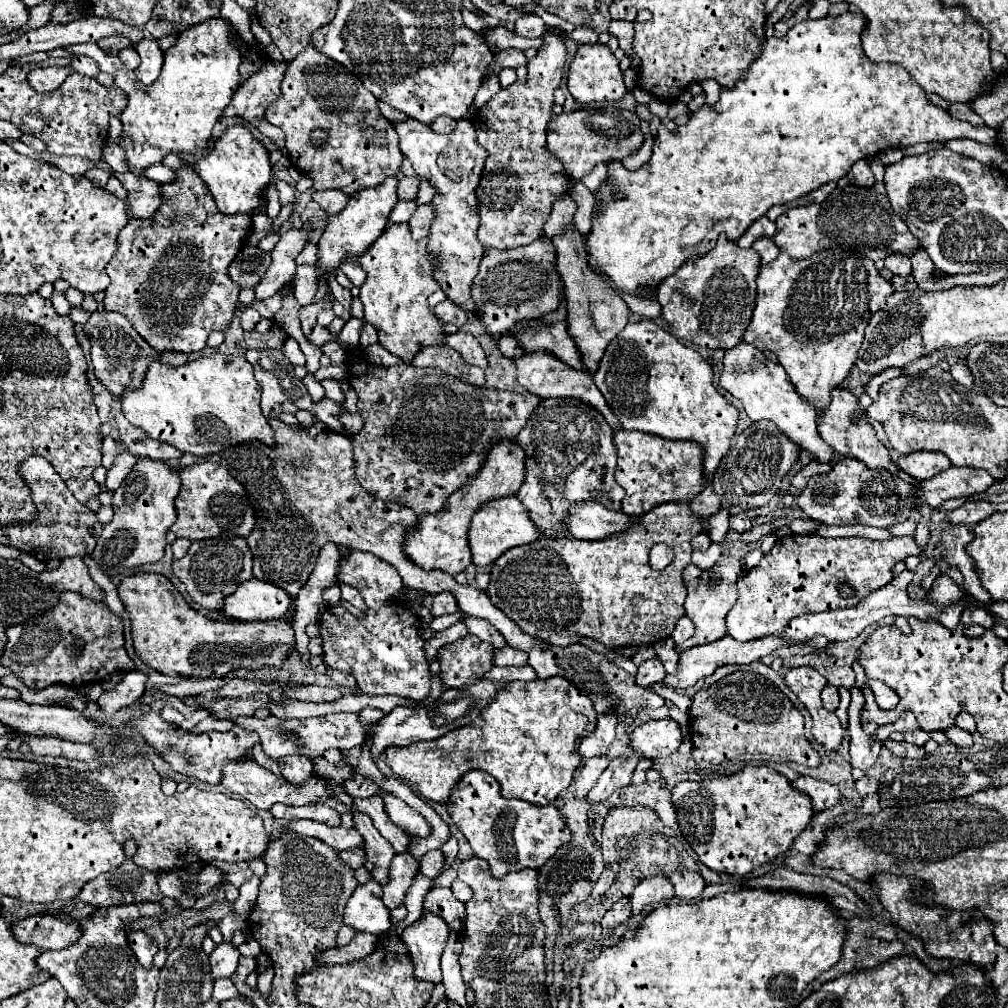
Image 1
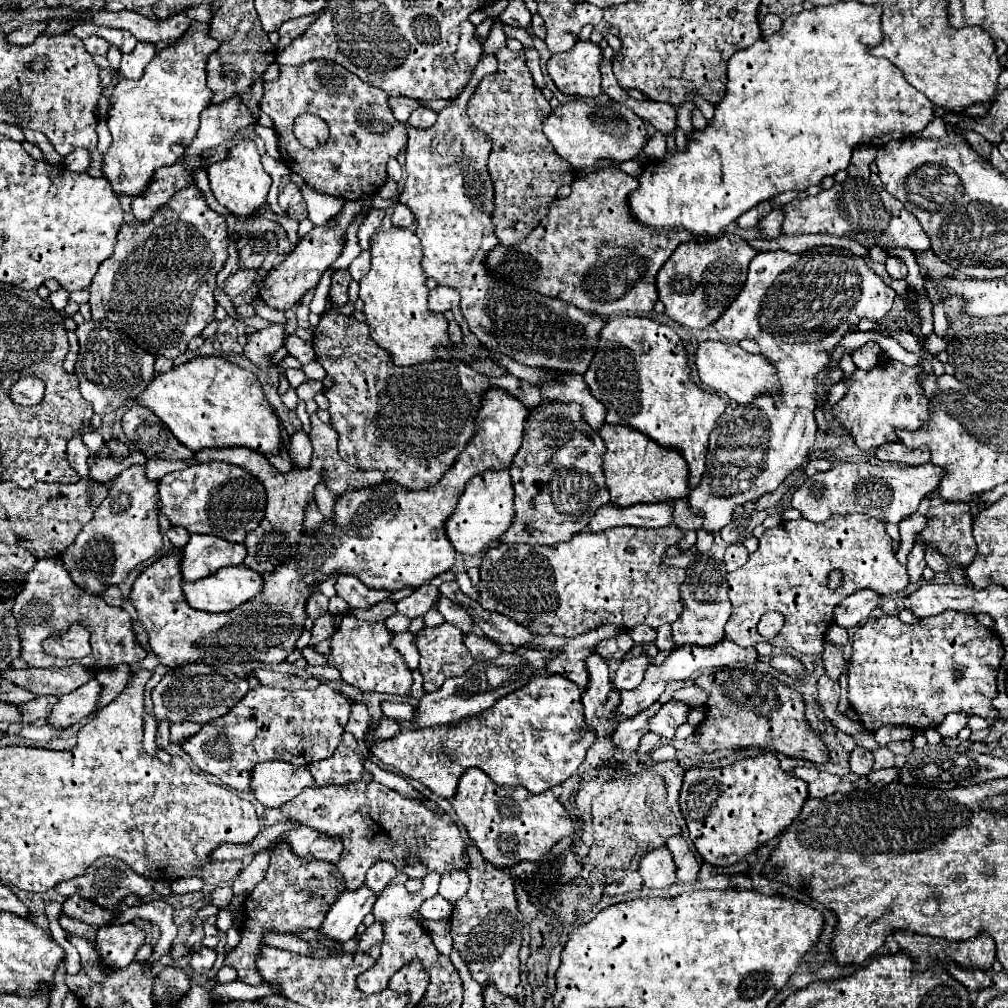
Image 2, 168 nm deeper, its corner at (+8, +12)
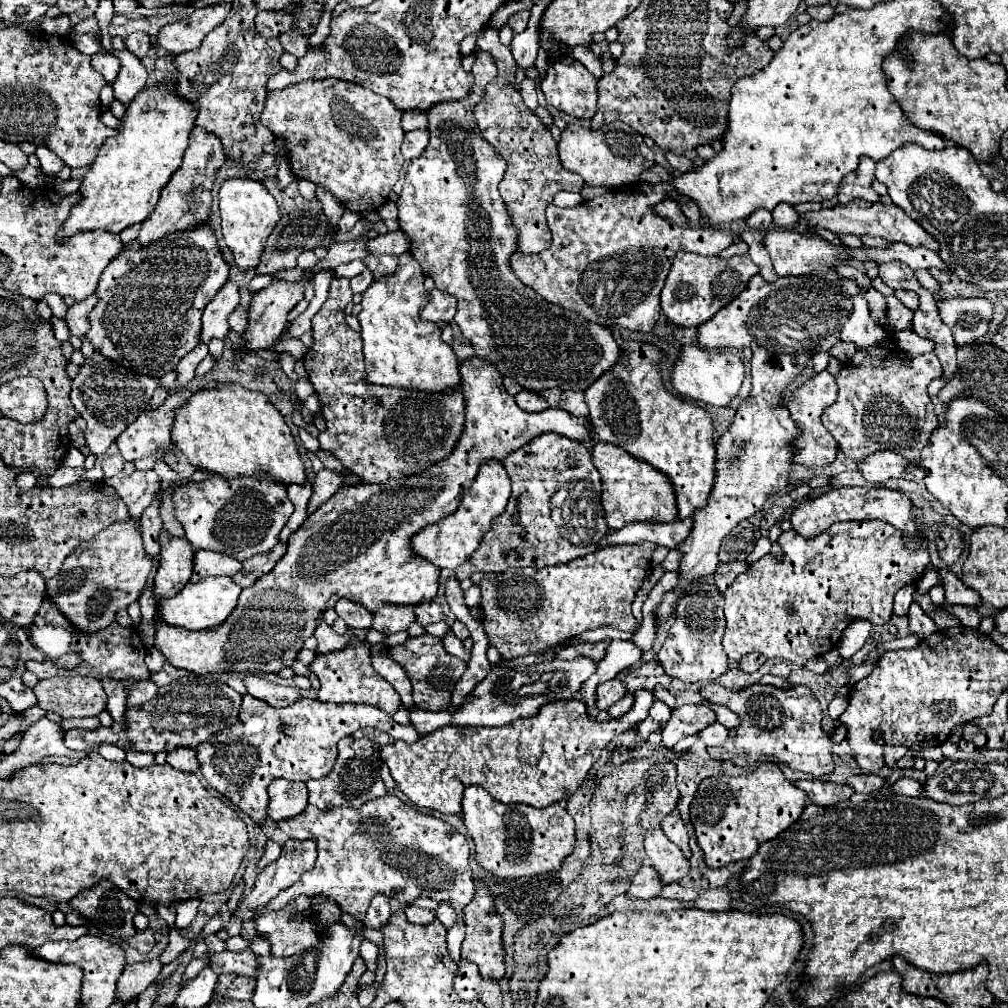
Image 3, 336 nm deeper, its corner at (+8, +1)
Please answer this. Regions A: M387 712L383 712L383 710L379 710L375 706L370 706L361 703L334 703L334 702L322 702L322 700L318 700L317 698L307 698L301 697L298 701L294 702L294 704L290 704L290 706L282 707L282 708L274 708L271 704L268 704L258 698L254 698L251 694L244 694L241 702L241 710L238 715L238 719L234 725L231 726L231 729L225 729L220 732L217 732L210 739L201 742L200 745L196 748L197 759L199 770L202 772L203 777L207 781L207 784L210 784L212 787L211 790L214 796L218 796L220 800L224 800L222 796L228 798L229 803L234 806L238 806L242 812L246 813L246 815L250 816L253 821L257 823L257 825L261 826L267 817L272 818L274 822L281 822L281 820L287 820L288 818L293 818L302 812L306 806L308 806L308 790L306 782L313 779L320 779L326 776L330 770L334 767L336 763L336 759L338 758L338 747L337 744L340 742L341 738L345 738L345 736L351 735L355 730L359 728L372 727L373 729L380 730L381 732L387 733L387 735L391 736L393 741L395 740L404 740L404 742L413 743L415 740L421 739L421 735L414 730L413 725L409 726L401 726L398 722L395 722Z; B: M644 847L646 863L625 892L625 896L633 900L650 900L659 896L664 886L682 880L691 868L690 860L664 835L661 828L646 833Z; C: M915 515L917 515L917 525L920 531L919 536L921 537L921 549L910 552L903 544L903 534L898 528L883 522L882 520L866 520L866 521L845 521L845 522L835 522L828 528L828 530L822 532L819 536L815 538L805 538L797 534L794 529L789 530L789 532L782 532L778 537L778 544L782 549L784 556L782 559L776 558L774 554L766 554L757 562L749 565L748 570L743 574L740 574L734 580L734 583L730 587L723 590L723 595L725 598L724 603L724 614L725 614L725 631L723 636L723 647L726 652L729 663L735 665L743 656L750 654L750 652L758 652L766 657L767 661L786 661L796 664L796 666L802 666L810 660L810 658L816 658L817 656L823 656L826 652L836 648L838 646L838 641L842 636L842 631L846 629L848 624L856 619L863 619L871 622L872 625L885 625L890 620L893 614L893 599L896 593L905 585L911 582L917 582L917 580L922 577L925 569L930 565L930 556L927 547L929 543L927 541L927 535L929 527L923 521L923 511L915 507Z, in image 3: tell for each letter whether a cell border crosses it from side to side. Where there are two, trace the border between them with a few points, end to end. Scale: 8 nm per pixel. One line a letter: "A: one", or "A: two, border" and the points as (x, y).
A: two, border (305, 783), (301, 780), (277, 777), (266, 788), (268, 794), (267, 816)
B: two, border (646, 862), (654, 870), (654, 874), (663, 886)
C: one

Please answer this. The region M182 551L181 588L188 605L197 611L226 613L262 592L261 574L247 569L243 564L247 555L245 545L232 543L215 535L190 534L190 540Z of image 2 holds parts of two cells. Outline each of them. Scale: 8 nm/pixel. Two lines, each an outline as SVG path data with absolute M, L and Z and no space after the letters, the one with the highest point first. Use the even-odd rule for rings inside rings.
M190 534L190 540L182 551L183 582L204 579L221 567L243 564L247 555L243 544L232 543L215 535L200 534Z
M239 564L221 567L214 574L198 581L183 582L181 588L188 605L197 611L226 613L237 609L242 603L252 600L252 597L261 593L262 584L263 579L260 573L256 573L253 569L247 569L244 564Z

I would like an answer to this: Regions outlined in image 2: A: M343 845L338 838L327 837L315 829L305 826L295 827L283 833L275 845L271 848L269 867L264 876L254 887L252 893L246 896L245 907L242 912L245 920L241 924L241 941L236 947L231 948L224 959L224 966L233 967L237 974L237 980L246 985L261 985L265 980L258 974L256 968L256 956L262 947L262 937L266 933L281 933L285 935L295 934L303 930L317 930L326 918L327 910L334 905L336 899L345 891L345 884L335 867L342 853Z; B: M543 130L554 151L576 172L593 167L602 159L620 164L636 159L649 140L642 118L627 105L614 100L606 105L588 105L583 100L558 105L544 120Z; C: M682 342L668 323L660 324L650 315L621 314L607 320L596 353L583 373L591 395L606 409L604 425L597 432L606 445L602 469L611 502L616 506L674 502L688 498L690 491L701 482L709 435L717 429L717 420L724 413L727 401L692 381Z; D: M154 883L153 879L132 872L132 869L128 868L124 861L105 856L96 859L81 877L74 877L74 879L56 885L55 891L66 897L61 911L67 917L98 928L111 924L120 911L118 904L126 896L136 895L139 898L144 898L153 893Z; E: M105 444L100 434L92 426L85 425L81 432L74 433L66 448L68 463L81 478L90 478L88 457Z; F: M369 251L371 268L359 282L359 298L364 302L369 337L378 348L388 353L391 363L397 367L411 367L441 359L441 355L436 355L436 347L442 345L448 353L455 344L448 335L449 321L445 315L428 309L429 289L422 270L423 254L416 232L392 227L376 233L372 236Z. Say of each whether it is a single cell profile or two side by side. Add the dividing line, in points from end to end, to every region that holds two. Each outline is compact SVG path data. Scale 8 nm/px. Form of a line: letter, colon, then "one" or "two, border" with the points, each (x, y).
A: two, border (278, 841), (284, 842), (295, 854), (305, 860), (328, 860), (334, 864)
B: one
C: two, border (604, 422), (631, 426), (661, 446), (673, 448), (685, 461), (687, 483), (690, 490)
D: two, border (66, 898), (71, 894), (78, 894), (103, 908), (117, 912)
E: two, border (93, 429), (86, 430), (82, 434), (82, 441), (94, 452)
F: one

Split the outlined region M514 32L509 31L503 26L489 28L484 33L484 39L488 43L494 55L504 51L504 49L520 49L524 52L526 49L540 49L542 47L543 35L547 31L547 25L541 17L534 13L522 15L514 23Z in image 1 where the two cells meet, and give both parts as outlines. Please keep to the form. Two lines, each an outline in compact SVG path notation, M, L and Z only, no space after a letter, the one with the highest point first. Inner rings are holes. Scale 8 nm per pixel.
M526 12L520 19L516 19L514 25L516 25L514 32L517 35L531 39L542 37L544 32L547 31L547 25L544 24L542 18L534 13Z
M503 26L487 29L484 33L484 37L494 55L500 53L500 51L504 51L504 49L510 48L520 49L522 52L530 48L538 51L538 49L542 47L542 43L544 43L543 35L542 37L534 39L522 37L513 31L509 31Z

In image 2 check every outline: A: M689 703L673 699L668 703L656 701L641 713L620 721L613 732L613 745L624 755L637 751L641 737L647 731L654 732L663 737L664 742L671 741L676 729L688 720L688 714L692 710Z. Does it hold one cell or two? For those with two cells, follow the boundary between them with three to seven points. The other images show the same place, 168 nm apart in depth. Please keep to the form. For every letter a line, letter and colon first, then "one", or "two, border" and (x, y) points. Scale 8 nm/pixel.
A: two, border (662, 704), (648, 720), (647, 727), (649, 730)

